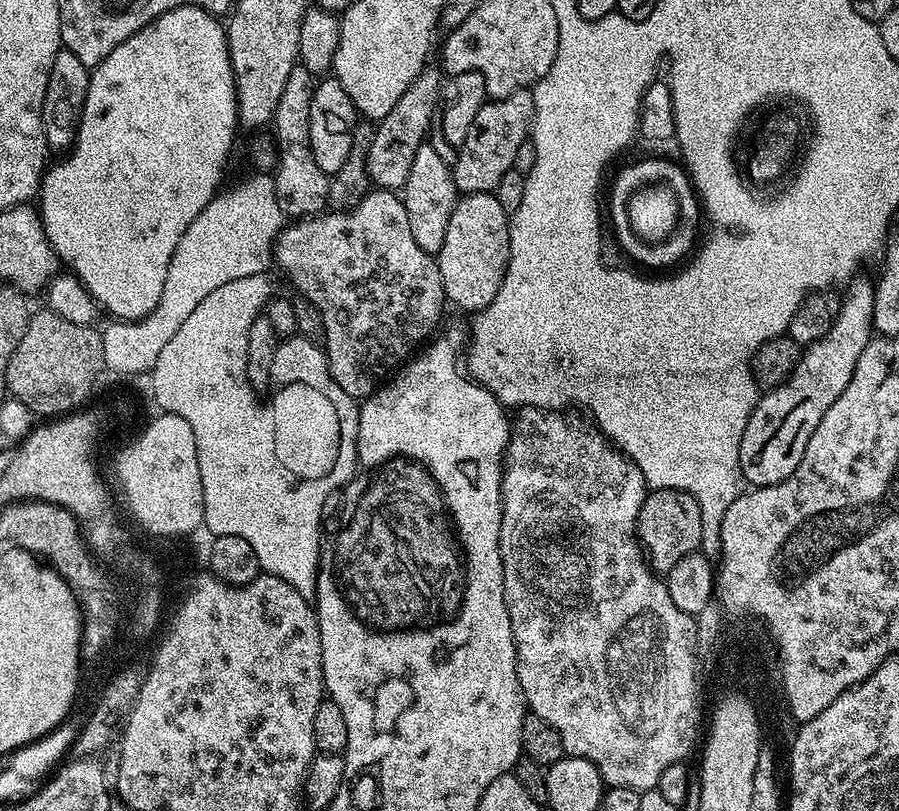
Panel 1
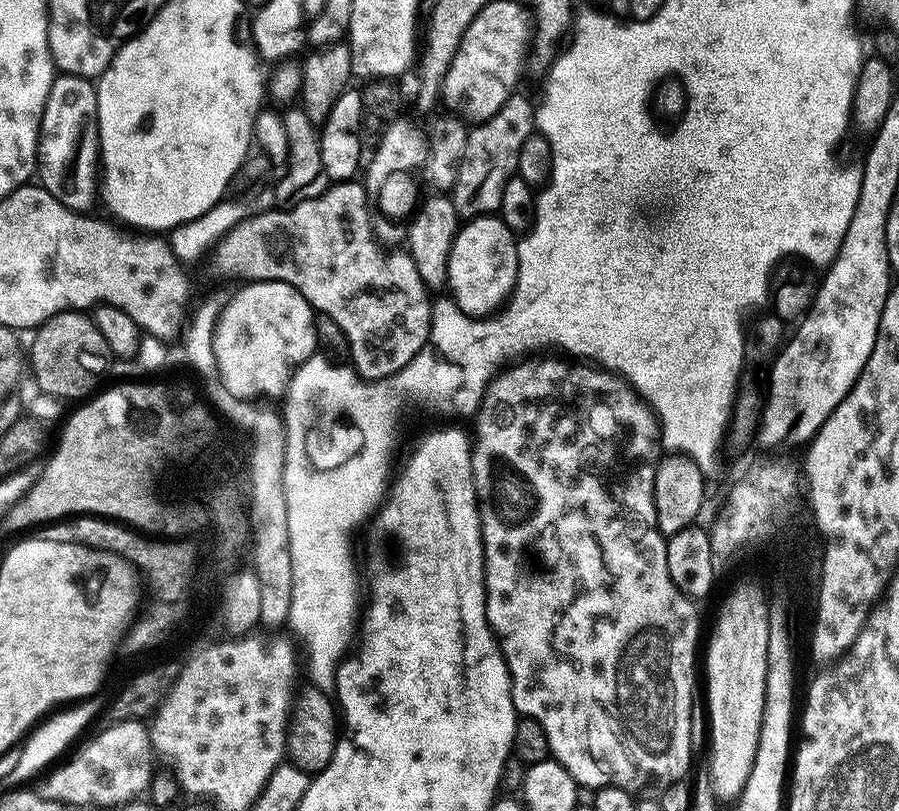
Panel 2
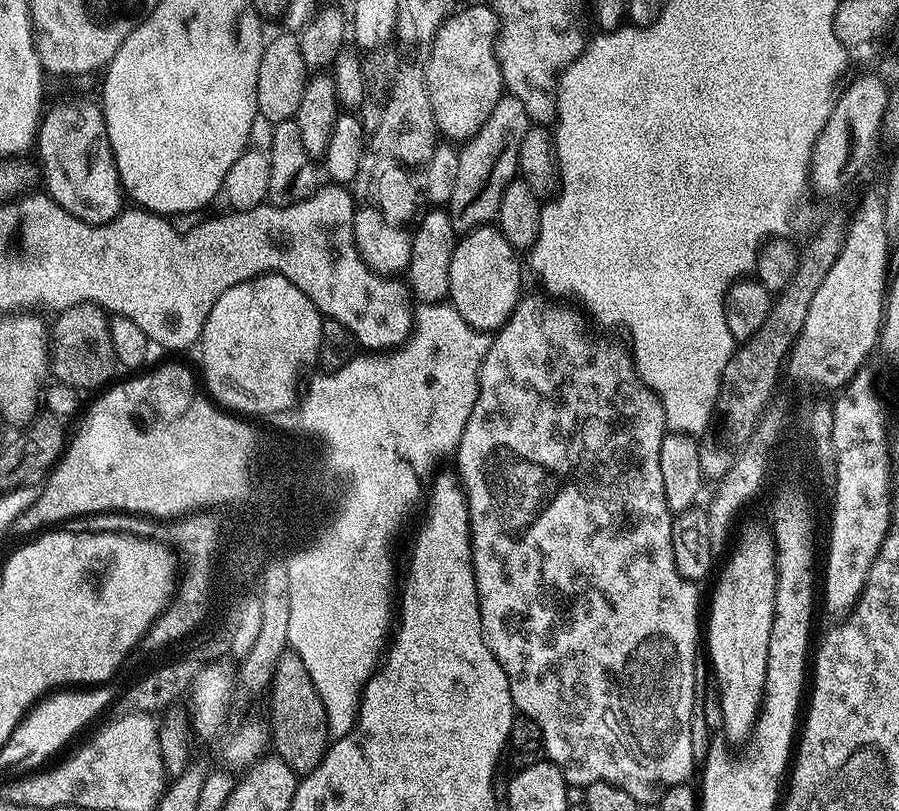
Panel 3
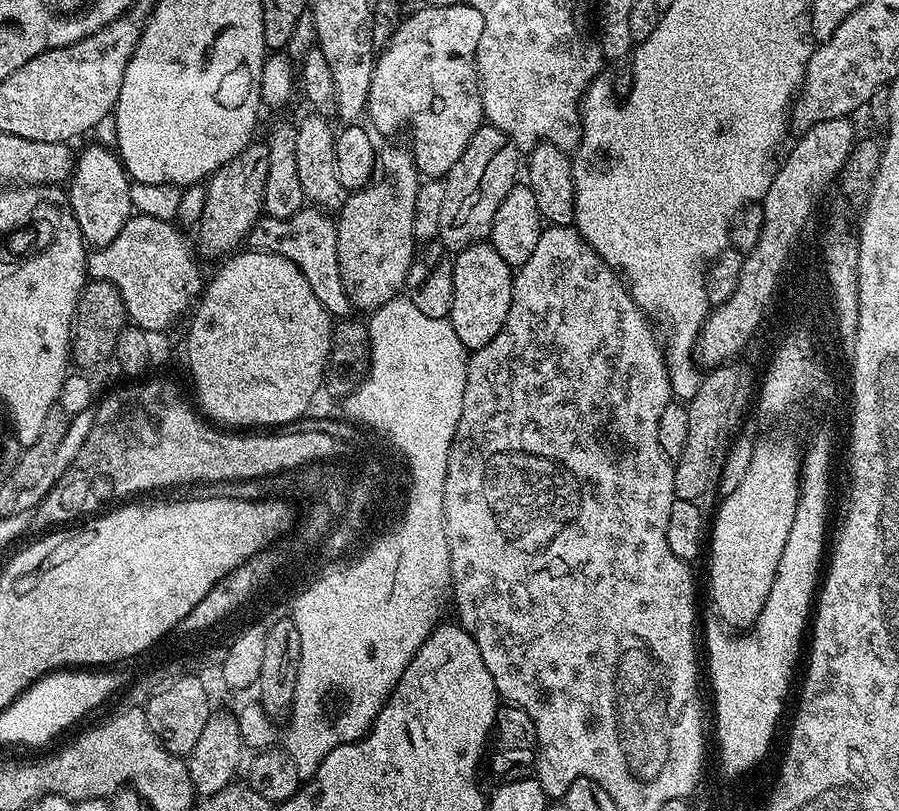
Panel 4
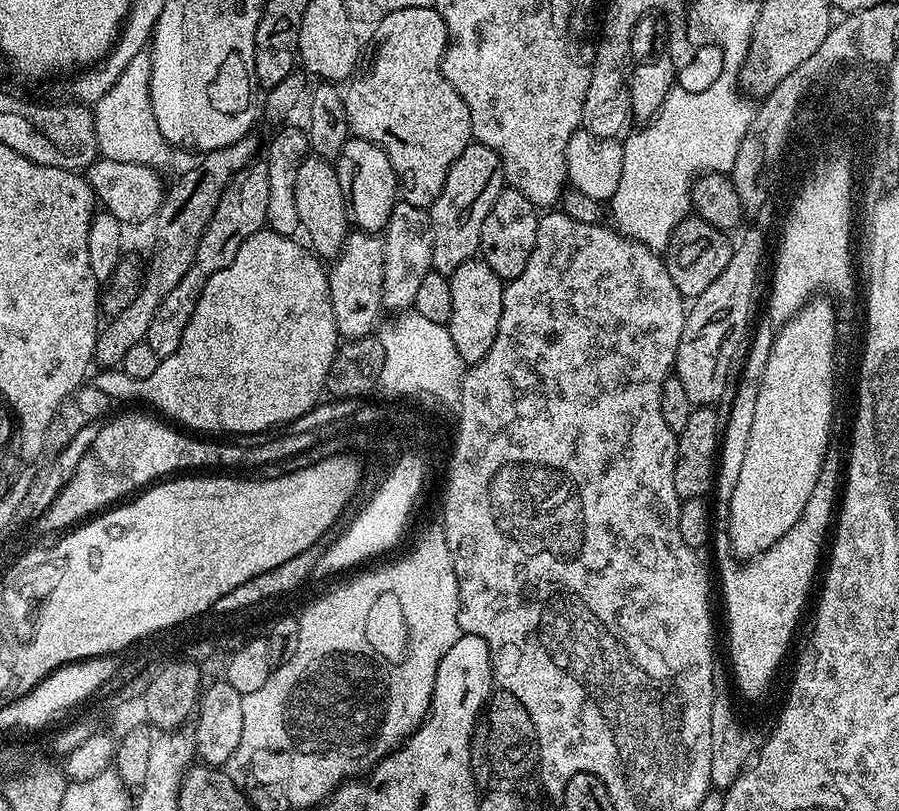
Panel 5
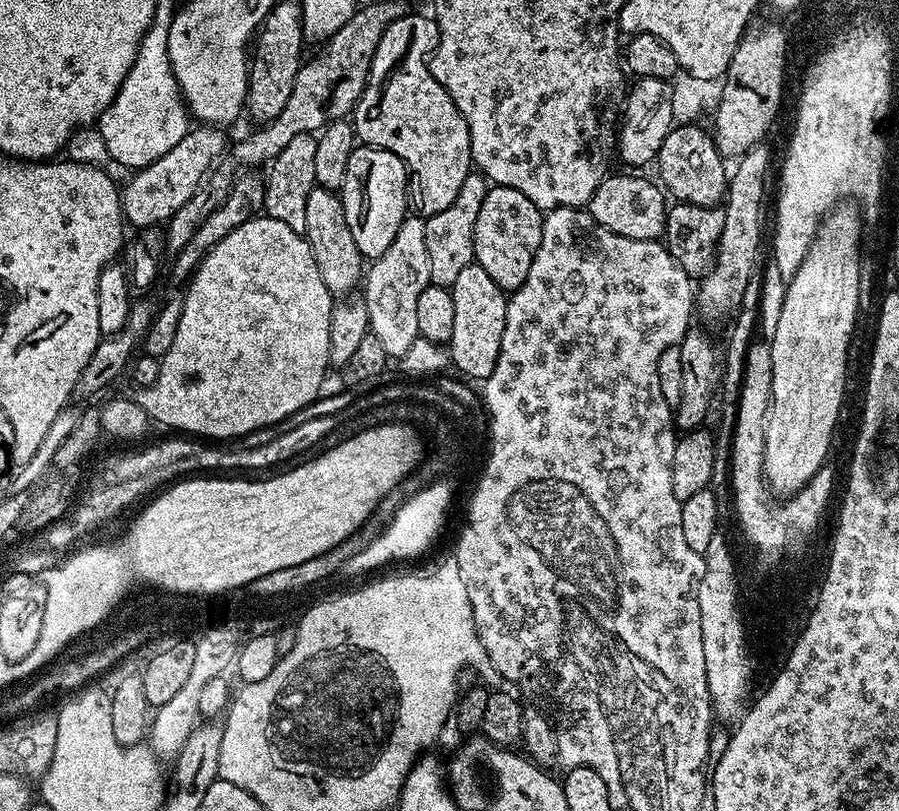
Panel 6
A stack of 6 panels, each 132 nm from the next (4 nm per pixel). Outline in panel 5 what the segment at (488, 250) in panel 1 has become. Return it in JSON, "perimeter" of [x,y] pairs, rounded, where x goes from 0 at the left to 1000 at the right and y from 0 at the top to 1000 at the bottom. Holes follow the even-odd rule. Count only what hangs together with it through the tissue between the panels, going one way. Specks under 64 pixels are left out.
{"perimeter":[[[526,318],[514,323],[509,333],[501,342],[501,397],[496,401],[501,417],[505,422],[505,432],[509,432],[513,450],[524,451],[536,446],[541,436],[545,436],[545,427],[549,427],[549,417],[554,412],[554,397],[558,397],[558,367],[562,346],[545,333],[545,328],[536,318]]]}

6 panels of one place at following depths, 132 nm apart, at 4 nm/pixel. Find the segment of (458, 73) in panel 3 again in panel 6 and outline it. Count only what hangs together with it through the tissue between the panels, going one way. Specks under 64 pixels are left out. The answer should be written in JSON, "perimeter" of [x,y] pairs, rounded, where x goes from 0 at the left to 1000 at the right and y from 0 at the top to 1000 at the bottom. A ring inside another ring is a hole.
{"perimeter":[[[451,17],[442,22],[425,42],[416,62],[409,100],[400,125],[394,134],[394,163],[402,179],[434,185],[447,195],[454,207],[454,234],[456,252],[462,265],[473,269],[487,264],[509,244],[514,224],[526,211],[525,186],[521,157],[501,116],[481,94],[478,70],[485,62],[489,38],[484,23],[476,20]]]}

